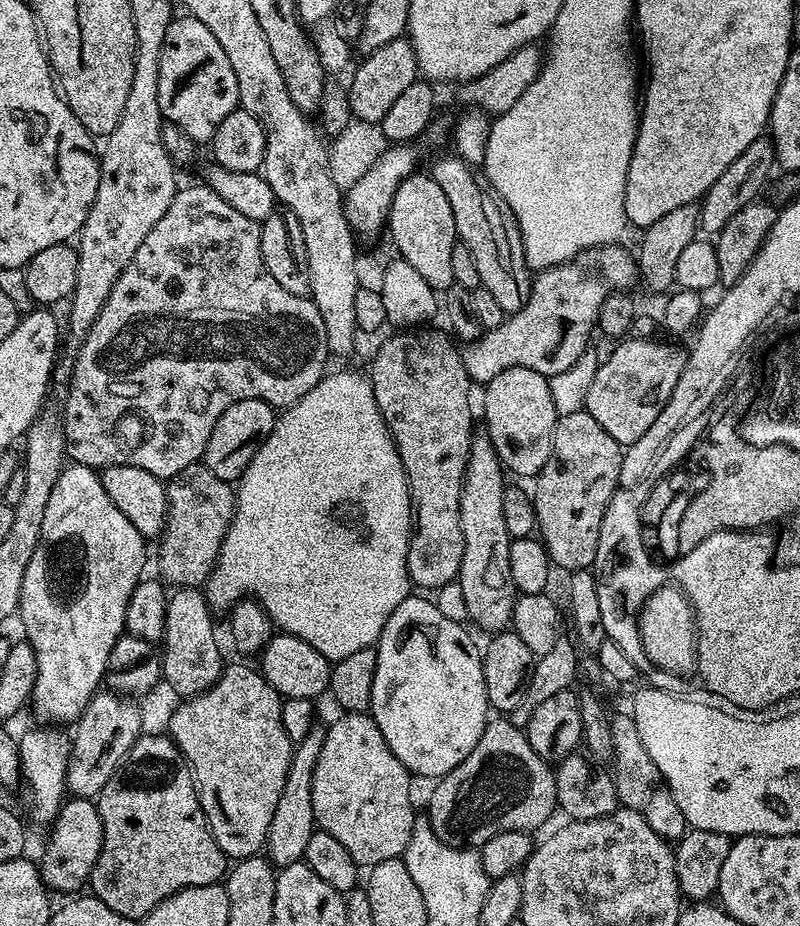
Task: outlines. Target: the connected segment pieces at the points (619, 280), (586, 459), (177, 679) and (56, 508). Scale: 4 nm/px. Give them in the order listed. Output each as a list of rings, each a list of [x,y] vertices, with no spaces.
[[[619,243],[599,244],[597,248],[588,248],[564,264],[537,271],[533,275],[532,289],[524,308],[511,313],[502,322],[502,326],[487,329],[479,340],[463,345],[460,357],[473,385],[487,386],[495,376],[502,374],[502,370],[511,368],[538,370],[538,374],[549,378],[570,370],[570,366],[574,366],[574,362],[578,362],[578,358],[582,358],[582,354],[589,351],[588,339],[592,332],[594,336],[597,331],[600,311],[606,298],[613,296],[615,292],[631,289],[631,284],[638,280],[637,257],[633,253],[631,256],[626,249],[620,247]]]
[[[585,410],[583,412],[575,412],[574,414],[566,414],[557,419],[554,426],[554,446],[552,447],[552,456],[546,462],[546,466],[540,471],[539,476],[535,477],[536,492],[534,488],[534,499],[536,501],[536,523],[538,525],[538,536],[542,541],[545,550],[548,552],[548,558],[551,563],[558,566],[566,566],[569,574],[575,574],[583,570],[591,569],[594,558],[598,554],[598,534],[602,530],[602,518],[606,514],[606,506],[610,502],[610,498],[616,493],[616,489],[620,487],[620,479],[618,478],[618,470],[622,470],[622,458],[624,457],[622,445],[614,442],[614,438],[610,438],[610,434],[606,434],[606,430],[602,430],[602,426],[598,426],[598,422],[594,422],[594,418]]]
[[[197,588],[175,589],[168,597],[168,630],[162,641],[162,680],[180,698],[197,696],[207,690],[226,667],[214,642],[216,624],[212,615],[207,595]]]
[[[75,462],[64,467],[58,478],[58,486],[54,486],[54,491],[50,494],[50,502],[46,502],[46,518],[42,518],[42,534],[38,546],[34,546],[34,558],[30,558],[30,566],[26,566],[26,578],[22,578],[22,594],[18,609],[18,621],[20,620],[21,626],[24,627],[23,639],[31,644],[34,658],[38,658],[38,678],[34,682],[30,708],[33,708],[44,719],[41,721],[75,722],[80,719],[92,697],[101,691],[108,671],[110,650],[114,650],[114,642],[118,642],[118,638],[126,632],[124,623],[130,594],[134,594],[134,586],[138,586],[138,582],[145,575],[144,559],[147,558],[148,552],[144,549],[144,544],[146,544],[146,537],[138,534],[138,530],[134,530],[134,522],[130,522],[130,518],[126,518],[126,514],[122,514],[122,510],[118,510],[114,502],[110,502],[110,494],[106,494],[97,469],[87,468],[85,464]]]

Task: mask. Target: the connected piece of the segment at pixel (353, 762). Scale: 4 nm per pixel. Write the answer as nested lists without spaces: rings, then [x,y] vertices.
[[[344,712],[340,714],[340,717],[332,725],[327,725],[322,744],[322,754],[318,754],[318,762],[314,766],[312,793],[314,794],[314,818],[319,831],[334,834],[334,838],[338,838],[338,842],[342,842],[342,846],[346,846],[346,851],[350,853],[350,858],[354,858],[357,866],[371,866],[378,862],[403,857],[406,846],[410,842],[412,827],[418,819],[418,812],[412,809],[412,783],[414,783],[414,780],[407,766],[398,762],[394,750],[390,750],[390,746],[386,746],[386,738],[382,738],[382,730],[378,730],[378,722],[374,722],[374,718],[368,712]]]

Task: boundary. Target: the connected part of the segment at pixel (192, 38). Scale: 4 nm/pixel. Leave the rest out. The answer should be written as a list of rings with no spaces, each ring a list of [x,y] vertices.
[[[177,15],[170,22],[170,30],[166,30],[166,42],[158,62],[158,106],[165,121],[174,123],[195,142],[210,142],[214,130],[222,126],[222,118],[235,112],[239,102],[238,78],[230,70],[230,58],[226,58],[218,38],[198,18]]]

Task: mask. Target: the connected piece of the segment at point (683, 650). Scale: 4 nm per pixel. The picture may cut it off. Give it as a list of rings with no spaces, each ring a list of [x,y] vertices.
[[[665,586],[653,596],[648,597],[639,614],[640,637],[642,646],[650,662],[663,672],[671,672],[678,677],[687,677],[696,672],[696,614],[692,603],[676,586]]]

